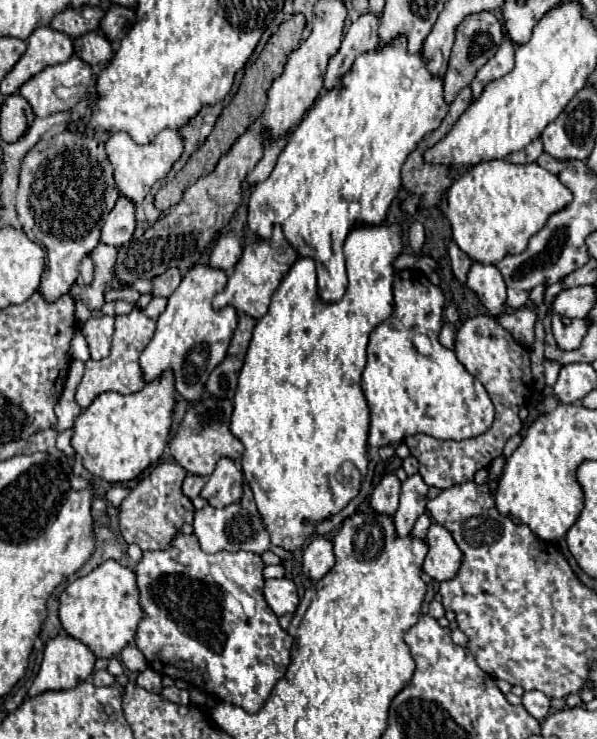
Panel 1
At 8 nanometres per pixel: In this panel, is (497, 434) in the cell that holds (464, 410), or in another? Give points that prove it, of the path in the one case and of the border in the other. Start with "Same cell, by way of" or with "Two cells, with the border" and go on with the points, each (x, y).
Two cells, with the border (459, 441), (482, 435), (492, 426), (492, 423), (495, 421), (495, 407), (488, 393)

